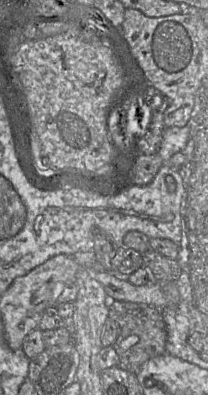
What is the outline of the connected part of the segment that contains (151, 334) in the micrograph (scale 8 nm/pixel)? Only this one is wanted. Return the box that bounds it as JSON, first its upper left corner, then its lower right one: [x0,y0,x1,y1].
[108,301,167,374]

